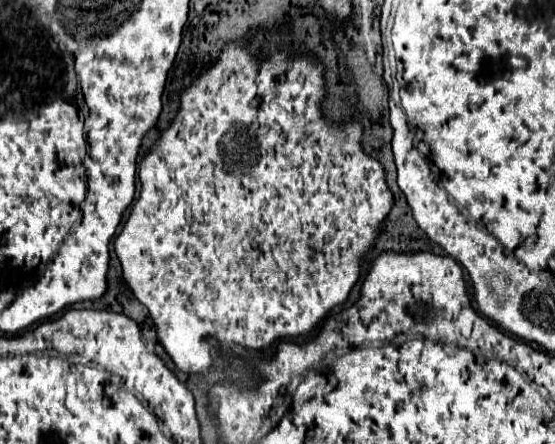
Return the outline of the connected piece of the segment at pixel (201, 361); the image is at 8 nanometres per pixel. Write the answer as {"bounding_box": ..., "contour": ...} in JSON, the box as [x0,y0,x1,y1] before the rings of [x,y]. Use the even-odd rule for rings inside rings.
{"bounding_box":[115,43,393,373],"contour":[[[229,43],[221,51],[219,61],[209,69],[205,69],[193,81],[193,85],[183,91],[181,109],[175,121],[169,125],[169,129],[161,133],[159,141],[143,157],[139,167],[141,197],[133,205],[125,229],[115,239],[115,251],[123,265],[125,281],[129,283],[133,295],[149,309],[157,325],[157,337],[179,371],[205,373],[211,367],[213,363],[211,357],[219,353],[215,347],[205,343],[207,337],[219,339],[225,349],[231,349],[233,343],[245,349],[265,349],[273,341],[310,334],[313,327],[316,328],[323,322],[327,313],[347,300],[351,288],[360,279],[359,257],[369,249],[369,245],[373,245],[373,239],[379,233],[381,223],[389,215],[393,207],[393,193],[385,183],[385,171],[381,163],[361,149],[363,129],[359,123],[329,127],[325,119],[317,119],[317,123],[313,123],[313,131],[309,131],[309,135],[313,135],[313,155],[309,155],[309,179],[301,179],[301,115],[305,115],[305,107],[319,107],[323,95],[325,95],[323,65],[315,57],[291,59],[287,49],[283,49],[271,55],[269,59],[259,61],[251,57],[251,53],[245,47]]]}

